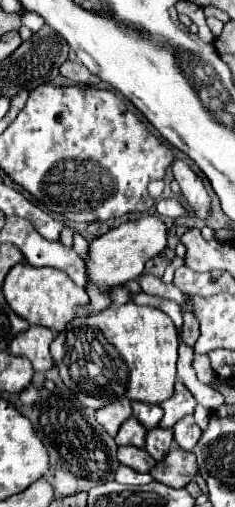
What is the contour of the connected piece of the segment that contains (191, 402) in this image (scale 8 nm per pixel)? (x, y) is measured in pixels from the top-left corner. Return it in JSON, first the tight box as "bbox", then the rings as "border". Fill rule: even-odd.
{"bbox":[160,381,196,427],"border":[[[176,381],[174,387],[174,395],[170,399],[166,399],[162,405],[164,409],[164,417],[160,421],[160,427],[172,427],[176,421],[180,421],[184,415],[194,413],[196,407],[196,399],[194,395],[186,389],[186,385],[182,381]]]}

